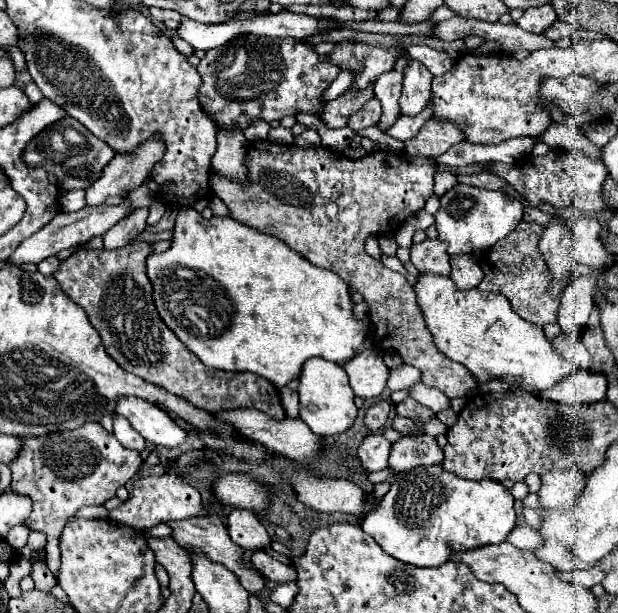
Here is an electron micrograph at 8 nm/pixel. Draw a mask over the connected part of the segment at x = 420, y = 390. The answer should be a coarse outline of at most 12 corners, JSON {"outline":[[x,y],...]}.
{"outline":[[426,384],[412,386],[412,398],[434,412],[450,408],[444,392]]}

